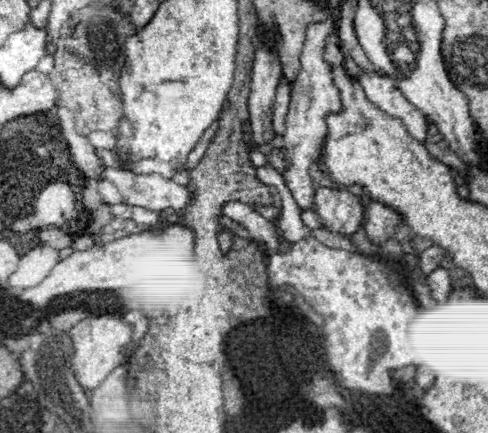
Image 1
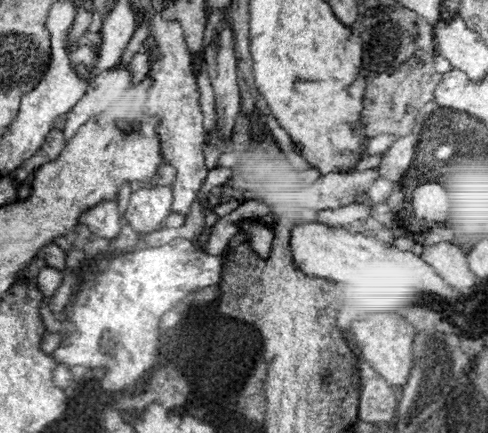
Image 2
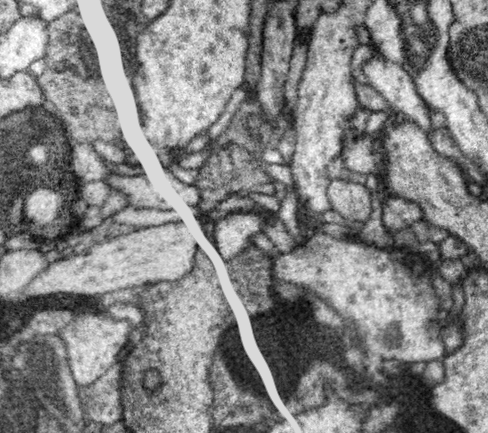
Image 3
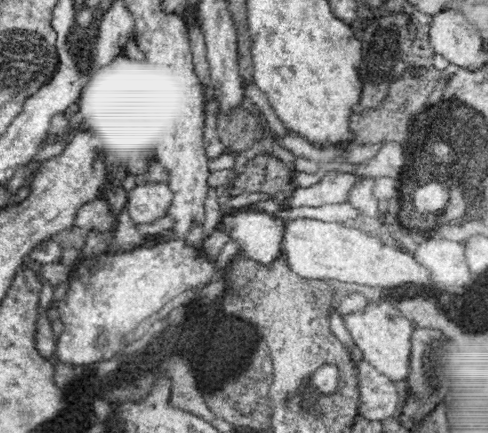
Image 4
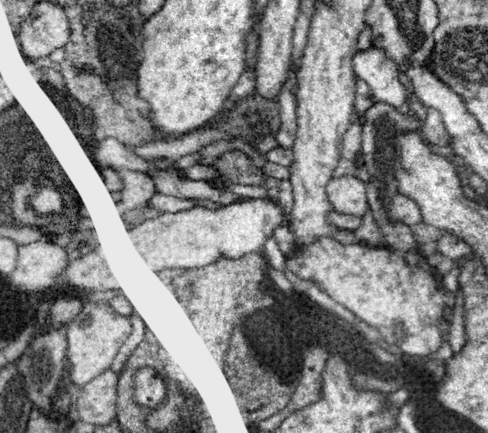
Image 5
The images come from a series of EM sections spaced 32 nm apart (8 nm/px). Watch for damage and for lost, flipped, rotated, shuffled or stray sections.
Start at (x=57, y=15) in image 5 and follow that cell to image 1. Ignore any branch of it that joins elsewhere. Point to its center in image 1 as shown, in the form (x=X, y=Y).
(x=24, y=47)

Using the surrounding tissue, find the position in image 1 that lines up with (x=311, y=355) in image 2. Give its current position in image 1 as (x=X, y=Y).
(x=176, y=355)

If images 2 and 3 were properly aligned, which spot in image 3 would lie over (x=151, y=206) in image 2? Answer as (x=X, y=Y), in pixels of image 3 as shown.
(x=348, y=201)

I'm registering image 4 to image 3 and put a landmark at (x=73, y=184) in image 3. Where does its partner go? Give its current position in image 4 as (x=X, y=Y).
(x=404, y=180)

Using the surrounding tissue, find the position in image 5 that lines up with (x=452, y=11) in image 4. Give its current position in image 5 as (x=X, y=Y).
(x=45, y=5)

